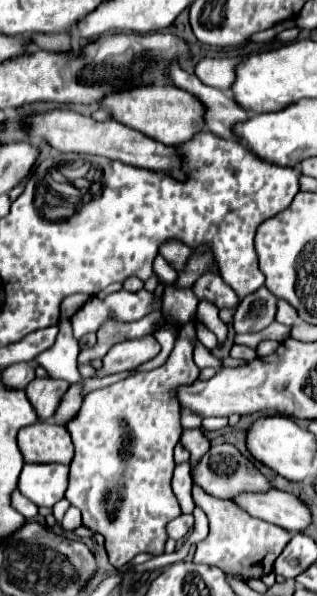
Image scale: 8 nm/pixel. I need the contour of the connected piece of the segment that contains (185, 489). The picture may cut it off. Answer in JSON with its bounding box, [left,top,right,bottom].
[173,462,195,512]

